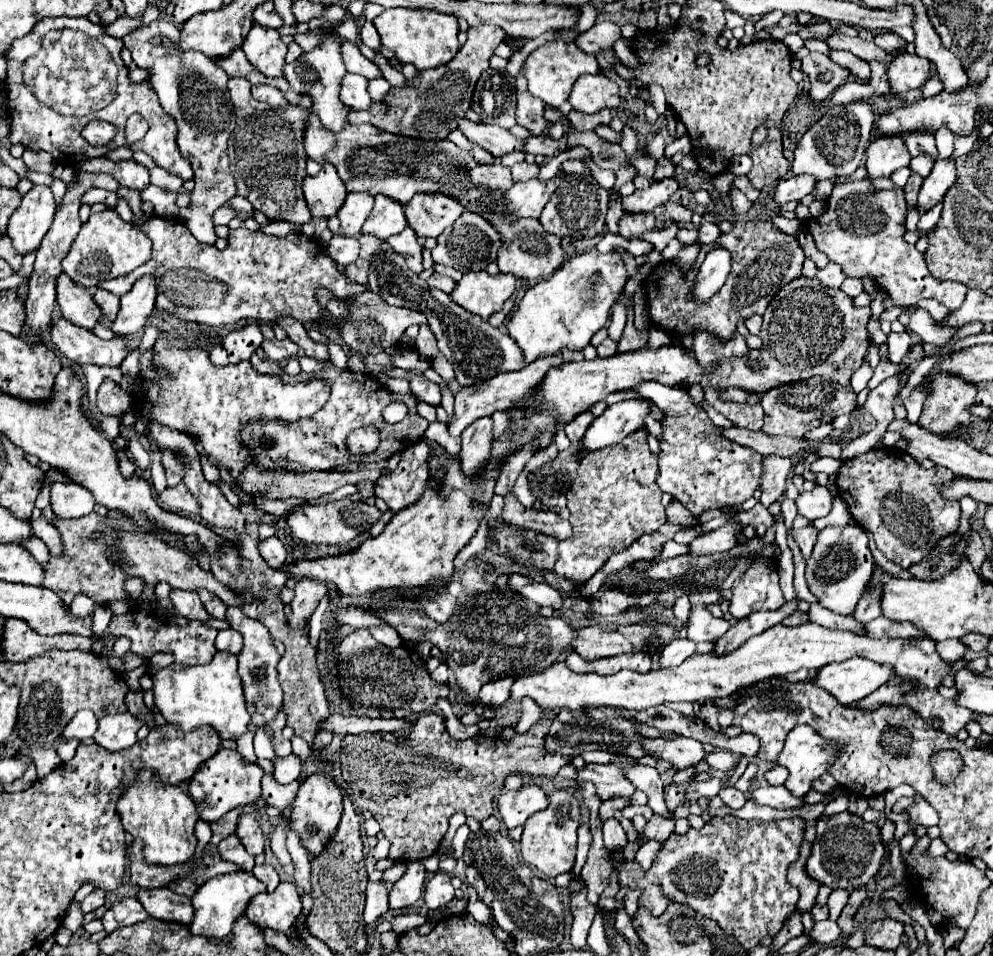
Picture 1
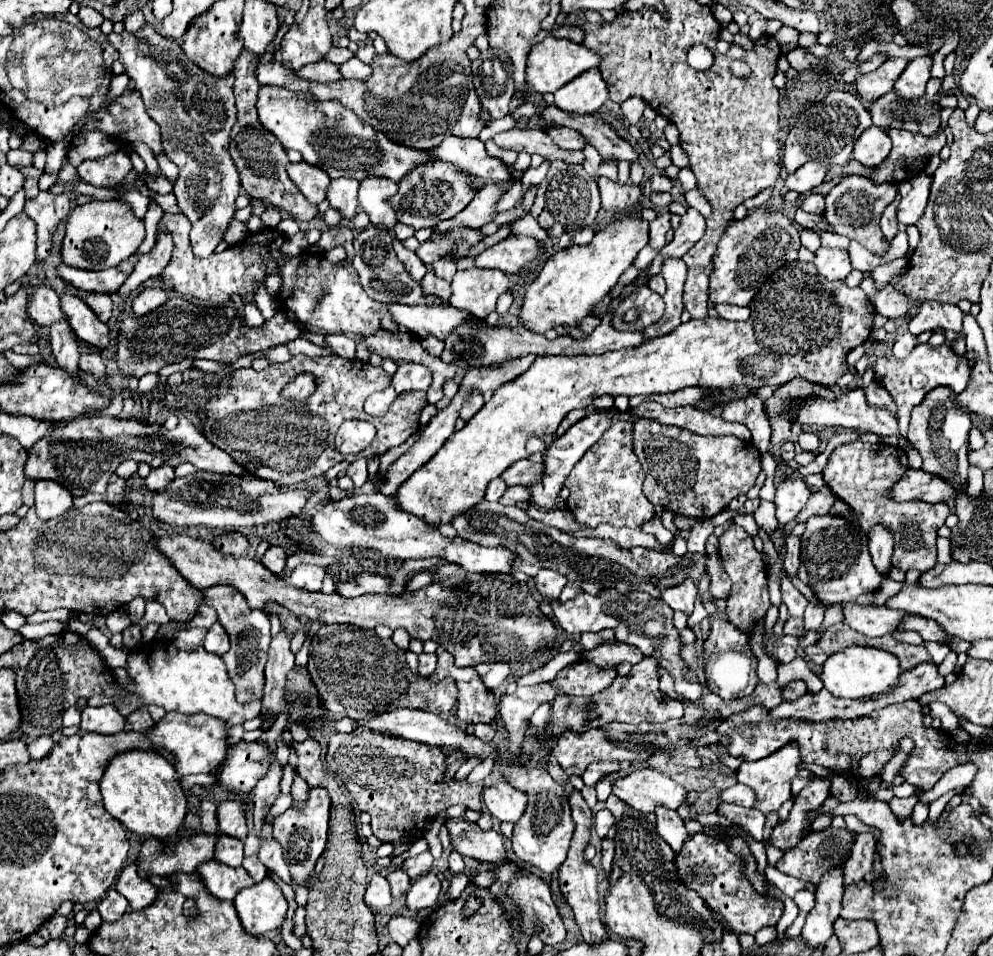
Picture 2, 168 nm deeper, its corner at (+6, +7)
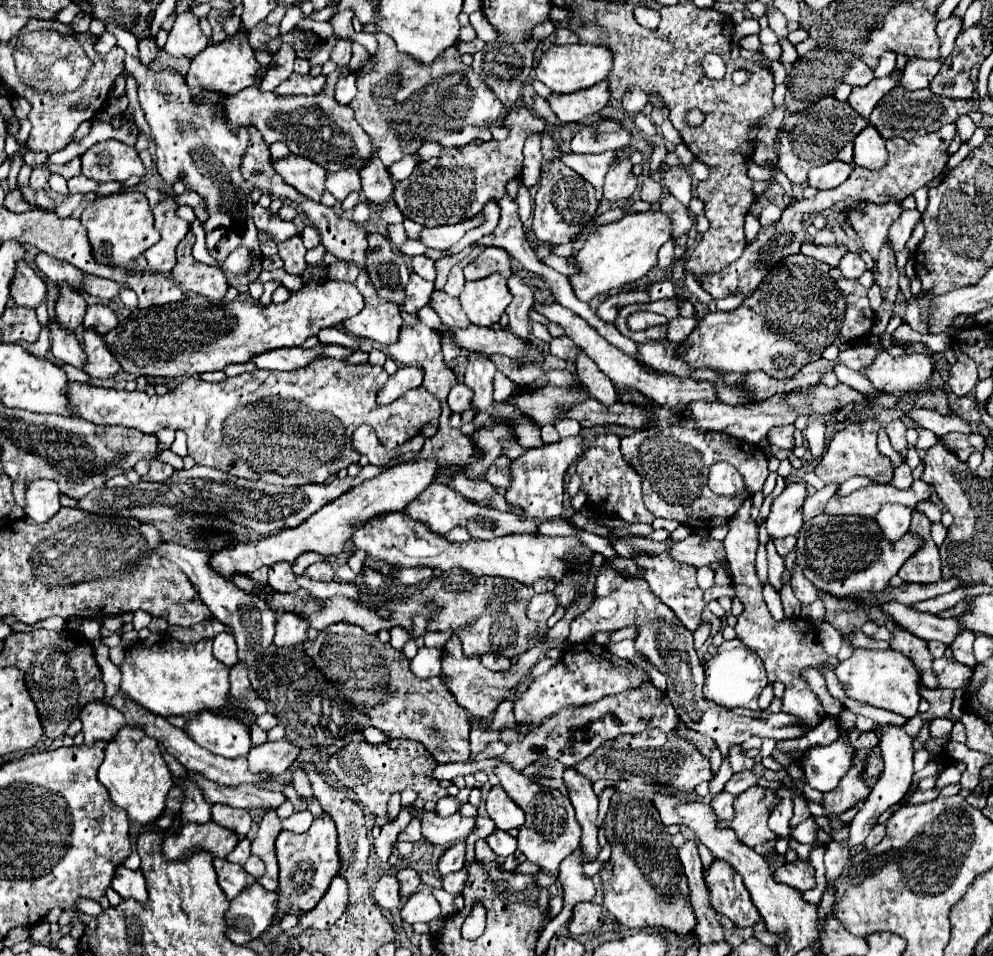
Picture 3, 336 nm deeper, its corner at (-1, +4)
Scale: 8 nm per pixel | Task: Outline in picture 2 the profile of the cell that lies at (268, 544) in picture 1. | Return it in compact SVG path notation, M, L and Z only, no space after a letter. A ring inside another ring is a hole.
M269 546L265 556L261 558L261 564L279 578L285 578L285 570L287 570L285 562L287 562L287 552L281 546Z

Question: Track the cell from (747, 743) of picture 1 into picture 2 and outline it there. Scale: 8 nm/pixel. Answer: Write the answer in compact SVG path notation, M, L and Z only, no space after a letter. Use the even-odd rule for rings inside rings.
M644 657L643 660L632 666L629 674L617 676L609 688L599 692L593 698L579 698L579 696L557 696L551 704L551 716L547 728L541 732L541 750L549 750L549 742L559 738L565 730L581 734L590 729L598 729L609 722L625 722L625 724L639 724L643 720L649 722L665 722L669 718L681 718L683 704L663 696L657 682L657 660Z

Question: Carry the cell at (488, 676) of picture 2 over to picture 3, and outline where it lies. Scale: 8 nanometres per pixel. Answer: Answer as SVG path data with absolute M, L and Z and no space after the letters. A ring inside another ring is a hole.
M490 653L490 655L484 655L484 657L482 657L482 665L484 665L486 669L490 669L490 671L508 671L510 665L512 665L512 661L510 661L510 659L504 659L504 657L500 657L500 655Z

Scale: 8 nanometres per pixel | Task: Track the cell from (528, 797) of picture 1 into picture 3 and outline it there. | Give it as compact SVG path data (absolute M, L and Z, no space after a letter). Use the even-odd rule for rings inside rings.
M500 785L490 789L486 799L486 811L494 819L496 827L502 831L524 825L524 811L510 799L510 795Z

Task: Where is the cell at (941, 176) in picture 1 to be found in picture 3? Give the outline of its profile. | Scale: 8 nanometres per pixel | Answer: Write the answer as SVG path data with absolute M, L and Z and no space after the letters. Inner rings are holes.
M910 209L910 211L904 211L892 225L890 233L888 233L888 239L894 247L894 251L902 251L906 241L910 239L914 227L922 221L922 213L918 209Z

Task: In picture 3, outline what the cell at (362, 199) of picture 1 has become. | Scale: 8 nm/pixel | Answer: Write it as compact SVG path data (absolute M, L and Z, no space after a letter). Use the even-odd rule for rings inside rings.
M342 169L340 173L330 173L326 179L326 191L330 191L338 203L342 203L352 191L362 191L360 175L352 169Z

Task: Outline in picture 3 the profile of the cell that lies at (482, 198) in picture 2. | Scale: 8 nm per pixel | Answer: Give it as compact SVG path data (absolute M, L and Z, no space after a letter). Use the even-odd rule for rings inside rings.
M478 213L476 217L468 219L468 221L460 221L456 225L442 225L442 227L432 227L432 229L424 229L422 231L422 243L438 249L438 251L446 251L452 245L456 245L462 235L474 227L480 227L484 223L484 215Z

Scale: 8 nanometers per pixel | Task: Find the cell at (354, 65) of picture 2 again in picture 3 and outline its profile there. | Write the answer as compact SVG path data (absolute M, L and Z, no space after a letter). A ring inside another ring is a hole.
M348 73L336 81L336 101L350 103L354 95L356 95L356 75Z

